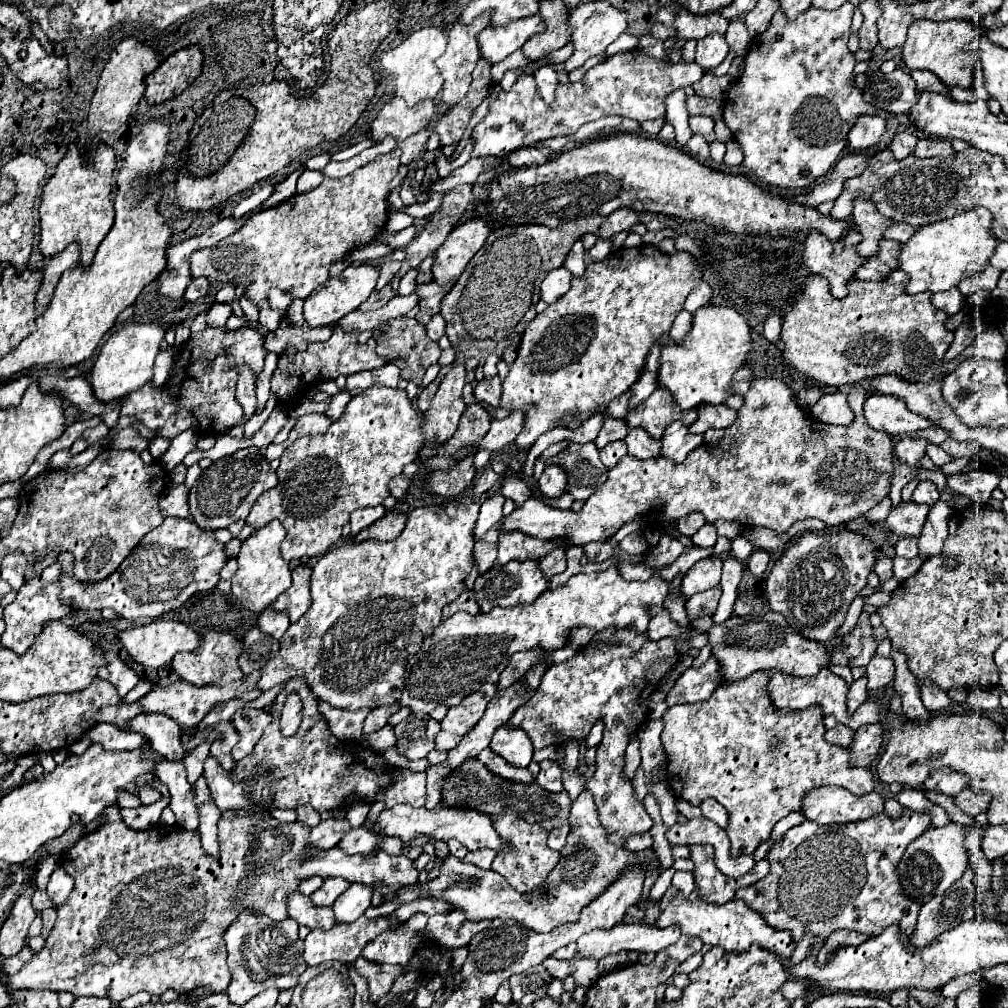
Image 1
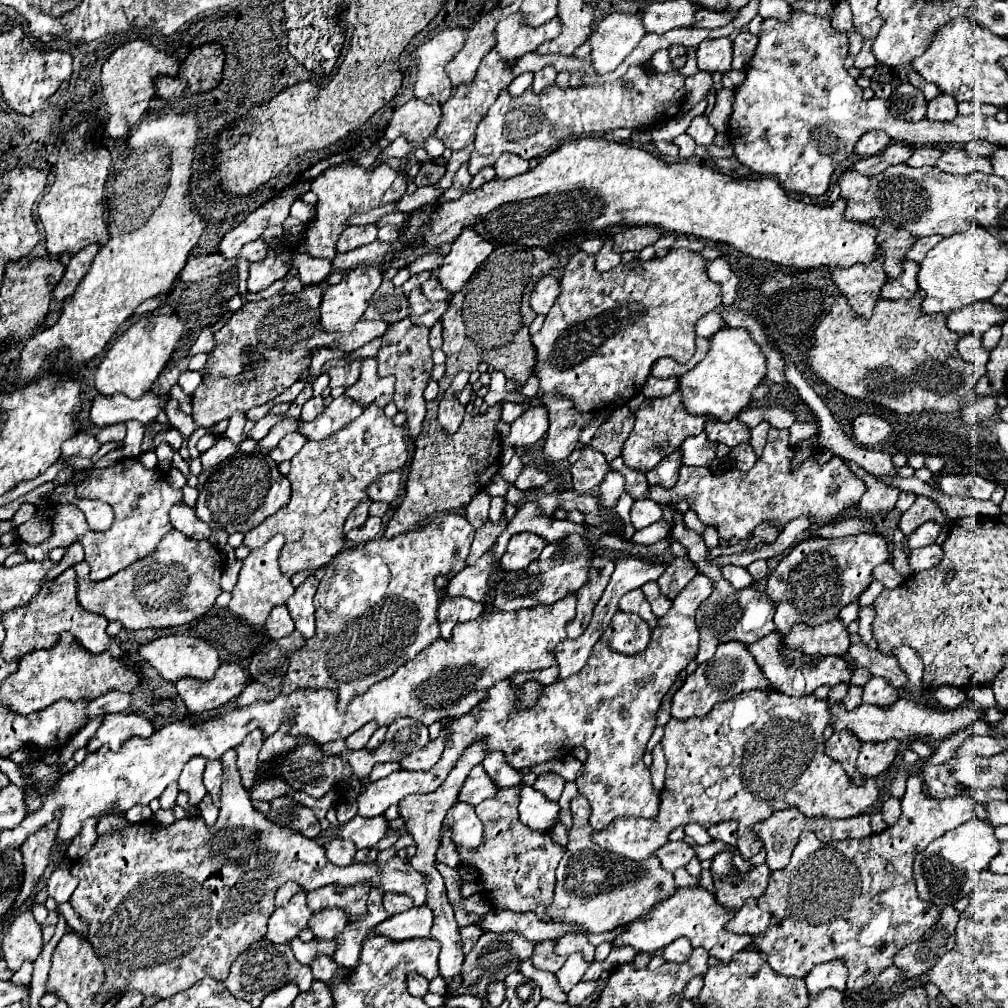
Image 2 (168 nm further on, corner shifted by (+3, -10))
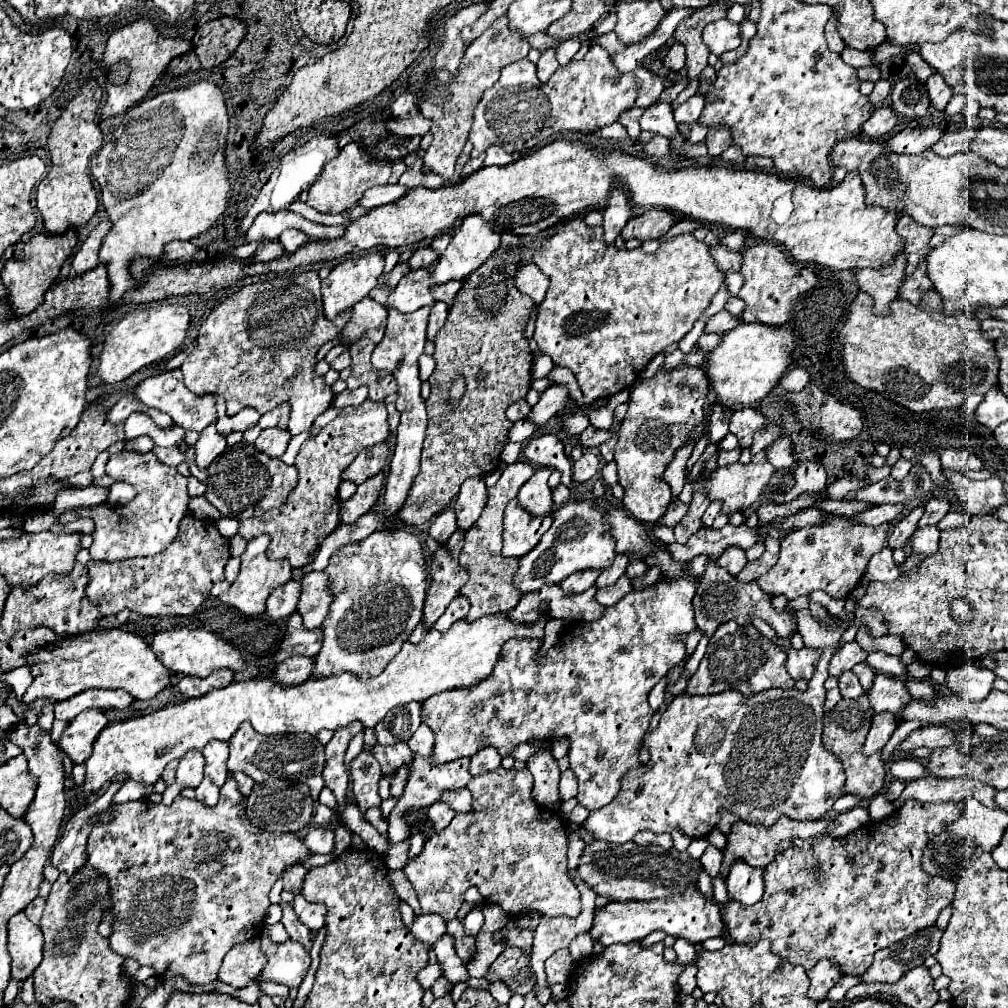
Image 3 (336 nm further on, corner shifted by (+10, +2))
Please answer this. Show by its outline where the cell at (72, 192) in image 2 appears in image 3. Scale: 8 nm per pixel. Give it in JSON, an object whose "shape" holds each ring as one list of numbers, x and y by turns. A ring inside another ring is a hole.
{"shape":[[95,80,89,81,65,107,47,137,53,165,45,181,37,187,37,209,43,215,47,231,53,235,85,225,97,211,97,193,91,183,89,161,103,145,101,129,94,121,102,95,98,83]]}

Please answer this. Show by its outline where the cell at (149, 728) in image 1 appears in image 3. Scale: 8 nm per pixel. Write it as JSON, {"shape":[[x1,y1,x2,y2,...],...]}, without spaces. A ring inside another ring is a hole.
{"shape":[[101,709,83,711,81,715,77,715,67,723,67,729,59,739,59,747,63,749,63,753,67,753,71,763,75,765,83,763,89,757,93,741,97,739,99,731,105,725,107,725,105,711]]}

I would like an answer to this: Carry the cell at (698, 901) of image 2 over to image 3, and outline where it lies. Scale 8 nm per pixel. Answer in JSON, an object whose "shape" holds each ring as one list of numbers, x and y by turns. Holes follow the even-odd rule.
{"shape":[[687,889,683,895,653,899,653,901,645,901,645,903,611,901,605,907,595,911,595,921,593,921,593,927,589,933,591,933,593,941,599,941,603,947,609,947,615,943,639,941,657,929,661,929,673,937,683,937,691,943,703,943,709,937,719,937,723,931,719,903,709,901,697,889]]}

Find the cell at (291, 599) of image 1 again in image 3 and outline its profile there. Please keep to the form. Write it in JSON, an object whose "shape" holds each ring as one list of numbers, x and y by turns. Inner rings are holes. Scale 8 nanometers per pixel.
{"shape":[[311,571,303,579,303,589,299,597,297,611,303,617,303,625,307,629,321,627,329,613,329,605,333,603,333,591,329,583,329,575,325,571]]}

